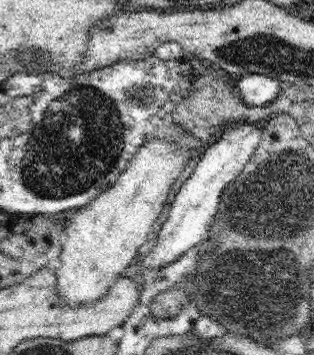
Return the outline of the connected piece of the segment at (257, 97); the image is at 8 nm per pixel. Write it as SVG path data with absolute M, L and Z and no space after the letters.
M256 73L242 75L236 83L235 90L241 95L242 101L250 105L262 107L278 97L284 86L278 79Z

